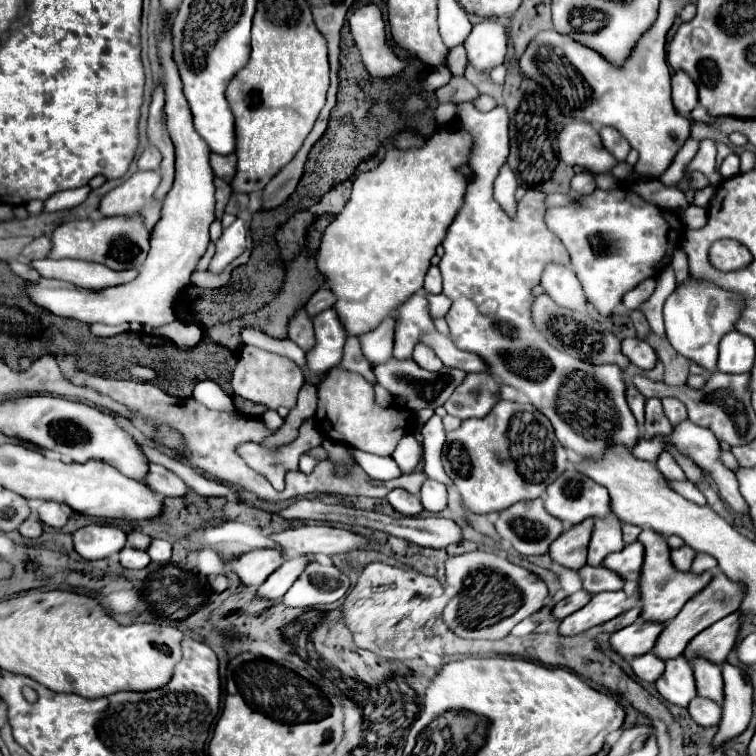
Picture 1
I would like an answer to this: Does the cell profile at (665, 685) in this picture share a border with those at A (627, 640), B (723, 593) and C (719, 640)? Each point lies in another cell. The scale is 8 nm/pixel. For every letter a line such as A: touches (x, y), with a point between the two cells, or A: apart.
A: apart
B: touches (673, 658)
C: touches (687, 659)

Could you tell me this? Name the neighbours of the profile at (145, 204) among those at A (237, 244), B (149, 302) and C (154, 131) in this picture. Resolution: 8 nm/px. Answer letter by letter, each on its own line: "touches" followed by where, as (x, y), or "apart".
A: apart
B: touches (159, 218)
C: touches (157, 187)

